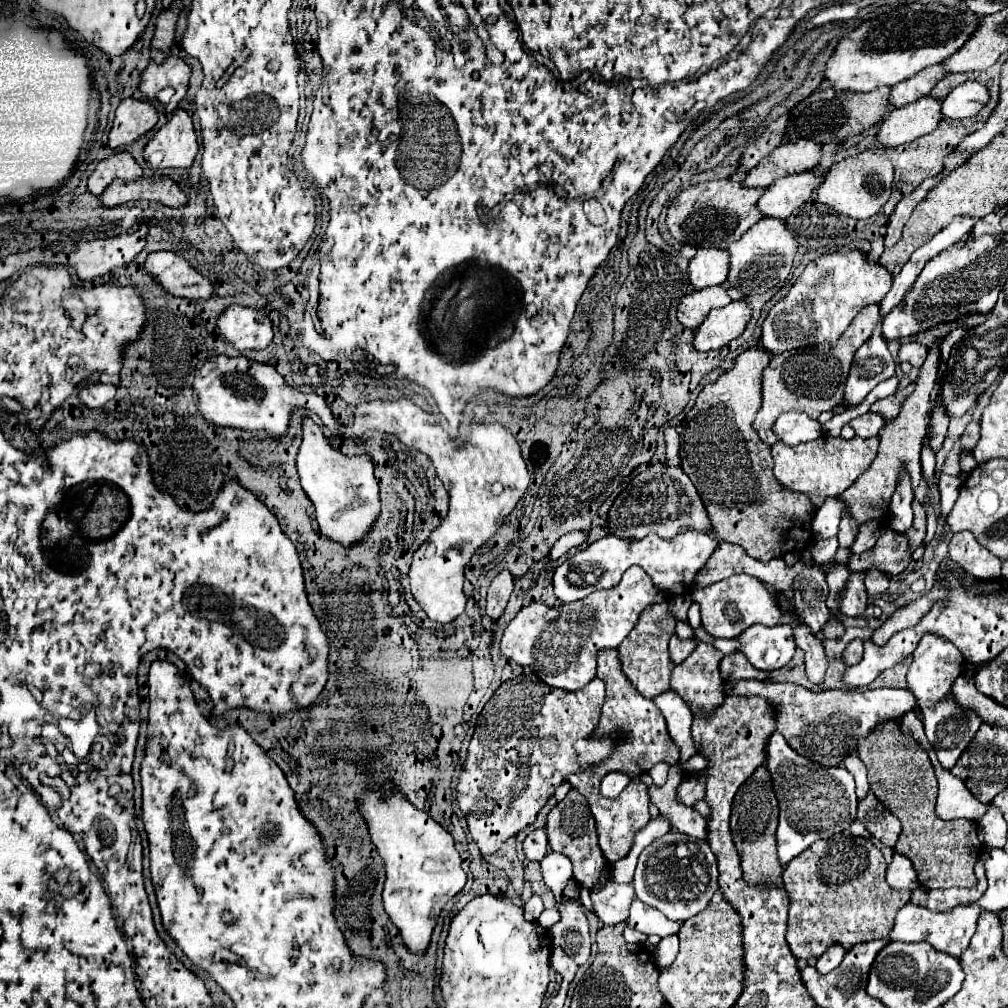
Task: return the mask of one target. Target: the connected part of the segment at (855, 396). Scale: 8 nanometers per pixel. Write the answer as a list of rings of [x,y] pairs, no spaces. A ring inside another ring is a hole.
[[[872,335],[854,355],[840,411],[858,407],[880,381],[892,375],[894,375],[894,357],[886,347],[884,337]]]

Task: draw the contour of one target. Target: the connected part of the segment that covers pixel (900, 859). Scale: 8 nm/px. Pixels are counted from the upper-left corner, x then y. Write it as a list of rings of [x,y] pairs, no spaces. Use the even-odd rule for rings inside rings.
[[[894,853],[894,859],[886,869],[886,881],[892,889],[900,889],[900,891],[914,891],[920,887],[914,863],[900,853]]]

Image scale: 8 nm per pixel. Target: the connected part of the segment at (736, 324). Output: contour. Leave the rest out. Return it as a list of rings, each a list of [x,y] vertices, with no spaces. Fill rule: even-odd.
[[[732,301],[722,309],[710,311],[702,325],[694,331],[694,349],[710,351],[736,339],[750,321],[750,307],[744,301]]]

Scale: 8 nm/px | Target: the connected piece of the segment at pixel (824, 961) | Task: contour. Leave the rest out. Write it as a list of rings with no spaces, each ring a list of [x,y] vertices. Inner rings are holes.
[[[834,943],[832,947],[828,947],[820,957],[818,957],[818,963],[816,963],[816,971],[820,973],[820,975],[826,975],[826,973],[830,973],[832,969],[836,969],[838,965],[840,965],[840,961],[844,959],[844,953],[846,953],[846,949],[842,947],[842,945],[838,945],[838,943]]]

